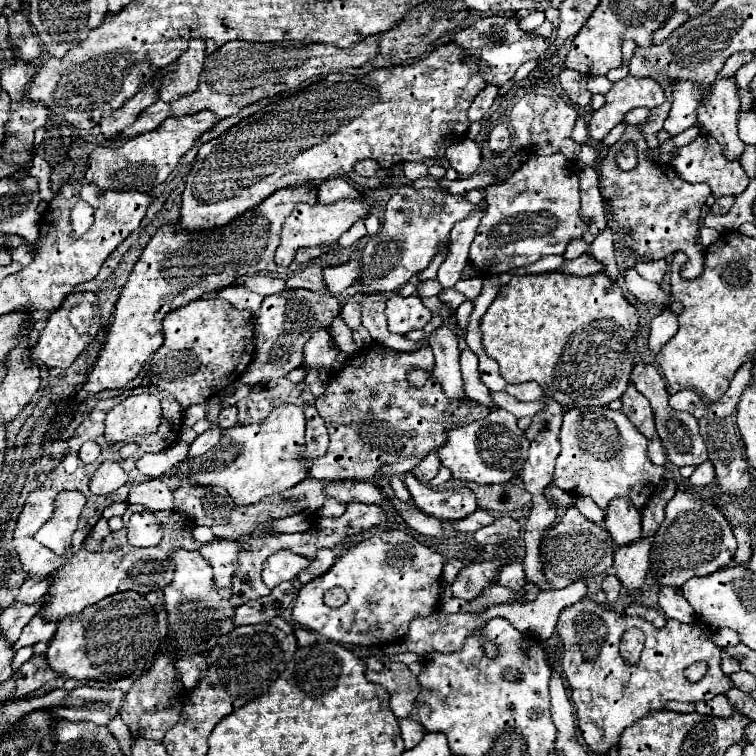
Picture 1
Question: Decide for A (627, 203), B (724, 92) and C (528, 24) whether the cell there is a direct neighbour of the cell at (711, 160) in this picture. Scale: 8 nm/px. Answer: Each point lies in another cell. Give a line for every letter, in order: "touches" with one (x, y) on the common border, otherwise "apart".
A: touches (690, 182)
B: touches (719, 146)
C: apart

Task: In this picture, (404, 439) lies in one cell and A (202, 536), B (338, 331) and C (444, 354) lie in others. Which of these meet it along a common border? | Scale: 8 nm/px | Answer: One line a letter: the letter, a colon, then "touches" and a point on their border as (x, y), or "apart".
A: apart
B: touches (355, 356)
C: touches (443, 389)

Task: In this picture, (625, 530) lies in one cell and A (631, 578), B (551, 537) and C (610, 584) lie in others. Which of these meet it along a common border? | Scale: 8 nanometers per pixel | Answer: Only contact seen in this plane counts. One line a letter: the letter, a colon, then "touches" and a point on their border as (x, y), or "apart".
A: touches (630, 542)
B: touches (609, 534)
C: apart

